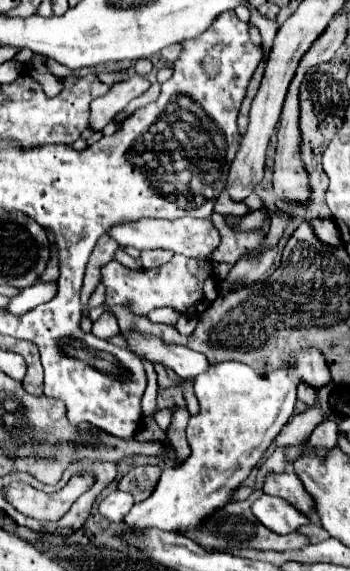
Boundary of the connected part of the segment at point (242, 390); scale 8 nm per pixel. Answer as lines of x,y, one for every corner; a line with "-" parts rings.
316,347
294,351
288,363
288,369
261,375
244,363
224,361
210,365
196,377
194,391
200,401
200,411
196,417
190,417
186,427
192,453
182,465
162,471
154,493
130,509
124,523
132,531
160,529
182,533
196,529
210,515
234,501
234,491
246,481
280,429
294,415
296,387
306,383
320,389
332,383
328,361

